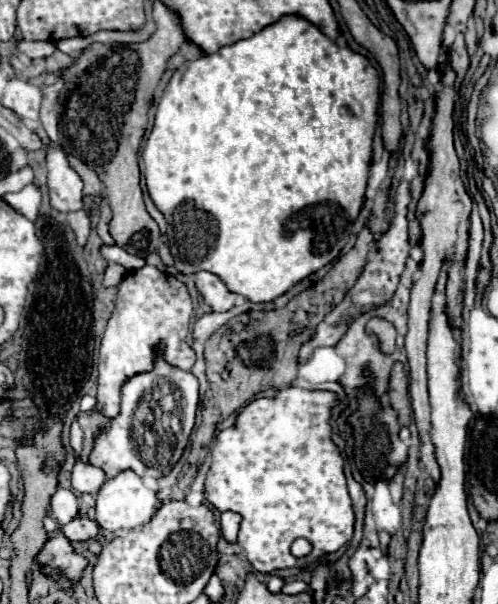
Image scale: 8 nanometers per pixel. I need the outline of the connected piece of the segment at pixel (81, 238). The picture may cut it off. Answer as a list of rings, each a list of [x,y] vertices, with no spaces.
[[[80,209],[80,211],[74,211],[68,215],[68,225],[72,227],[72,231],[76,233],[76,241],[80,247],[84,247],[88,243],[88,237],[90,237],[90,217],[88,217],[88,211]]]

